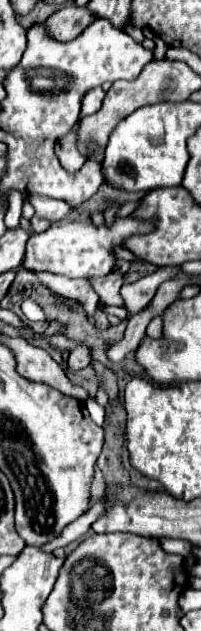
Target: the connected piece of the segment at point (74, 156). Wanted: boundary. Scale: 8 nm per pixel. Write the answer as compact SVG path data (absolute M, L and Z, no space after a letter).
M75 124L70 133L56 143L54 149L61 166L71 173L80 170L86 162L86 158L77 149L77 131L78 124Z

